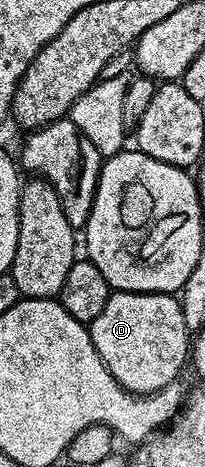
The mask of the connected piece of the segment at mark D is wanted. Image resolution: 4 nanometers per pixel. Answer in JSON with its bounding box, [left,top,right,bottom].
[89,291,189,396]

